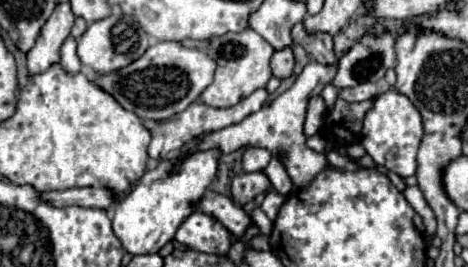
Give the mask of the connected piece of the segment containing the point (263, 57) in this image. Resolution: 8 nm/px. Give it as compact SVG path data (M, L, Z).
M250 27L246 31L226 33L222 37L208 39L208 45L206 45L204 51L210 57L214 57L214 61L218 65L212 85L206 87L206 91L202 91L202 95L200 95L200 103L204 103L204 105L232 107L242 97L246 97L248 93L252 93L252 91L256 91L260 87L266 87L268 79L272 77L270 57L274 53L274 47L270 47L270 43L266 43L266 39L262 39L262 35L258 35Z

